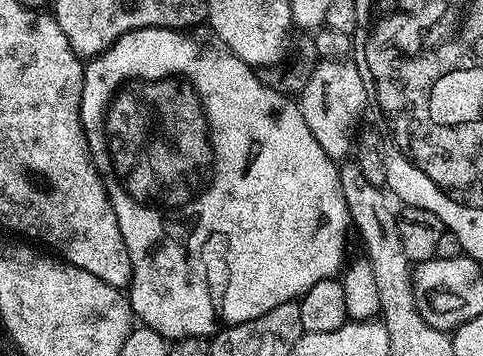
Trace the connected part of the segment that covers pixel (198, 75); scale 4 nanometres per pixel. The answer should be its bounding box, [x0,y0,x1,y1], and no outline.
[82,28,351,338]

